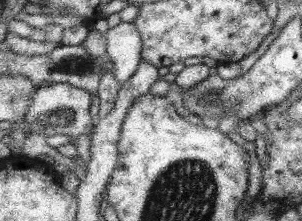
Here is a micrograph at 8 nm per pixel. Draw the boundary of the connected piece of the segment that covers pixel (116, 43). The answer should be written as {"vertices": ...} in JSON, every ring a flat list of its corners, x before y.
{"vertices":[[120,22,106,30,106,58,112,62,112,76,122,86,142,62,142,40,134,24]]}

